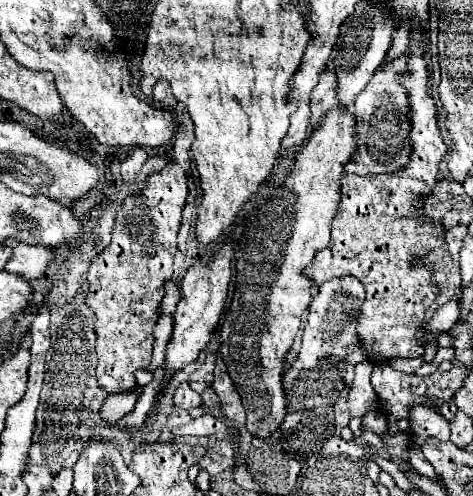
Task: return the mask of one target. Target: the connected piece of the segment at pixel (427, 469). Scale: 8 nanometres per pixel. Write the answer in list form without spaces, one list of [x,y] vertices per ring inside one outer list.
[[[415,445],[414,451],[409,451],[409,463],[416,469],[420,474],[429,477],[430,479],[436,480],[437,474],[434,467],[424,457],[421,447]]]

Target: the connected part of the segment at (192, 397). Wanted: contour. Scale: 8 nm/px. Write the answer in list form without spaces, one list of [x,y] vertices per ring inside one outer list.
[[[182,383],[174,393],[174,405],[178,409],[194,409],[194,407],[200,407],[200,403],[202,403],[200,393],[192,391],[188,383]]]

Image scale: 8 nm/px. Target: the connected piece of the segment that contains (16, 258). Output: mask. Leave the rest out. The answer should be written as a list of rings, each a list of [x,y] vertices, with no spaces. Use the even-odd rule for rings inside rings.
[[[6,239],[6,245],[10,243],[14,249],[12,259],[6,263],[6,271],[10,273],[20,274],[29,281],[36,281],[37,278],[44,277],[44,272],[48,271],[48,267],[52,267],[52,261],[46,261],[46,249],[44,245],[24,245],[22,241],[12,241]]]

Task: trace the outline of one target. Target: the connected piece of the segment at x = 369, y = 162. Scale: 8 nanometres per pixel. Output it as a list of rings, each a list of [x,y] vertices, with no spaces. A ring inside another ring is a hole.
[[[398,57],[392,63],[382,65],[366,89],[356,97],[354,117],[356,117],[356,155],[344,165],[346,173],[356,175],[378,175],[378,173],[394,173],[396,169],[408,163],[410,153],[410,137],[408,137],[408,97],[396,77],[406,69],[406,57]]]

